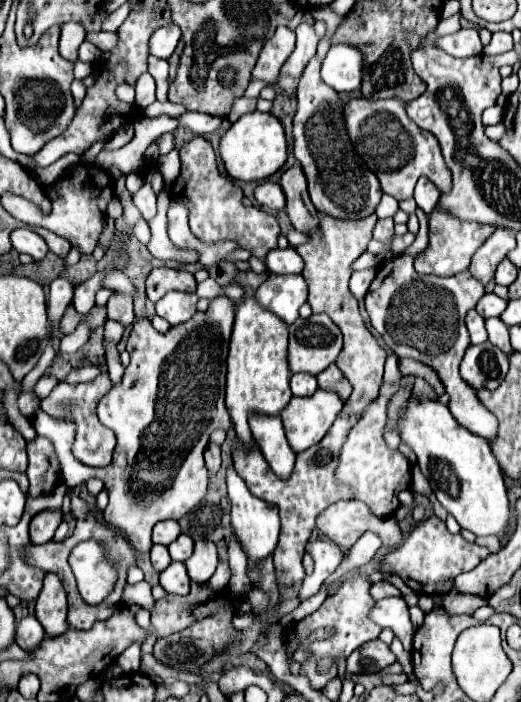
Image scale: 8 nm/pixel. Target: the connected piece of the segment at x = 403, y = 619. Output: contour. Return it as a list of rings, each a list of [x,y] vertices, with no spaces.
[[[403,596],[386,597],[379,600],[373,608],[371,620],[379,624],[381,628],[391,628],[395,636],[403,642],[405,650],[411,650],[415,630],[409,620],[409,607],[405,604]]]

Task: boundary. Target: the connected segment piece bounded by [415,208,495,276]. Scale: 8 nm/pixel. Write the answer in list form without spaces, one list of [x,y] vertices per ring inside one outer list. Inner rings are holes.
[[[435,208],[429,214],[429,230],[431,230],[431,242],[423,254],[417,256],[415,260],[415,270],[419,274],[435,274],[435,276],[453,276],[457,272],[463,272],[469,268],[471,256],[475,250],[489,238],[489,234],[495,230],[495,226],[489,224],[479,224],[479,222],[469,222],[469,220],[459,220],[457,216],[443,212]]]

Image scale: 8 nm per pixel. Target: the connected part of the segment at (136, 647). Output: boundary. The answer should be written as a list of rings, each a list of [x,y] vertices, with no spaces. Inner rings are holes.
[[[135,642],[135,644],[131,644],[119,658],[117,658],[117,662],[121,664],[121,668],[125,670],[125,672],[137,672],[139,670],[139,664],[141,664],[141,644],[139,642]]]

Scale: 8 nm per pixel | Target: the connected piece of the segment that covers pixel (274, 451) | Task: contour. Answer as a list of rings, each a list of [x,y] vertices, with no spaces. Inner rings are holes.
[[[253,412],[249,416],[249,426],[251,426],[253,438],[255,438],[263,458],[271,466],[271,470],[277,476],[287,478],[295,464],[295,452],[287,444],[281,418]]]

